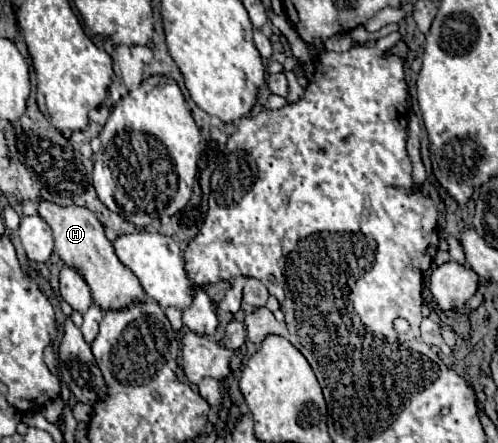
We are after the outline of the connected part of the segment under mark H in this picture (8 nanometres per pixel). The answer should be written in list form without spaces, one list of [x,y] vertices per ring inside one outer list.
[[[45,199],[37,201],[37,211],[53,229],[55,251],[59,253],[61,261],[79,269],[79,273],[85,277],[87,285],[91,287],[93,301],[101,305],[101,309],[121,309],[121,305],[129,305],[129,301],[145,299],[145,291],[141,289],[141,283],[115,255],[115,249],[111,241],[105,237],[103,225],[95,217],[95,213],[91,213],[85,207],[77,207],[77,205],[63,207]]]

